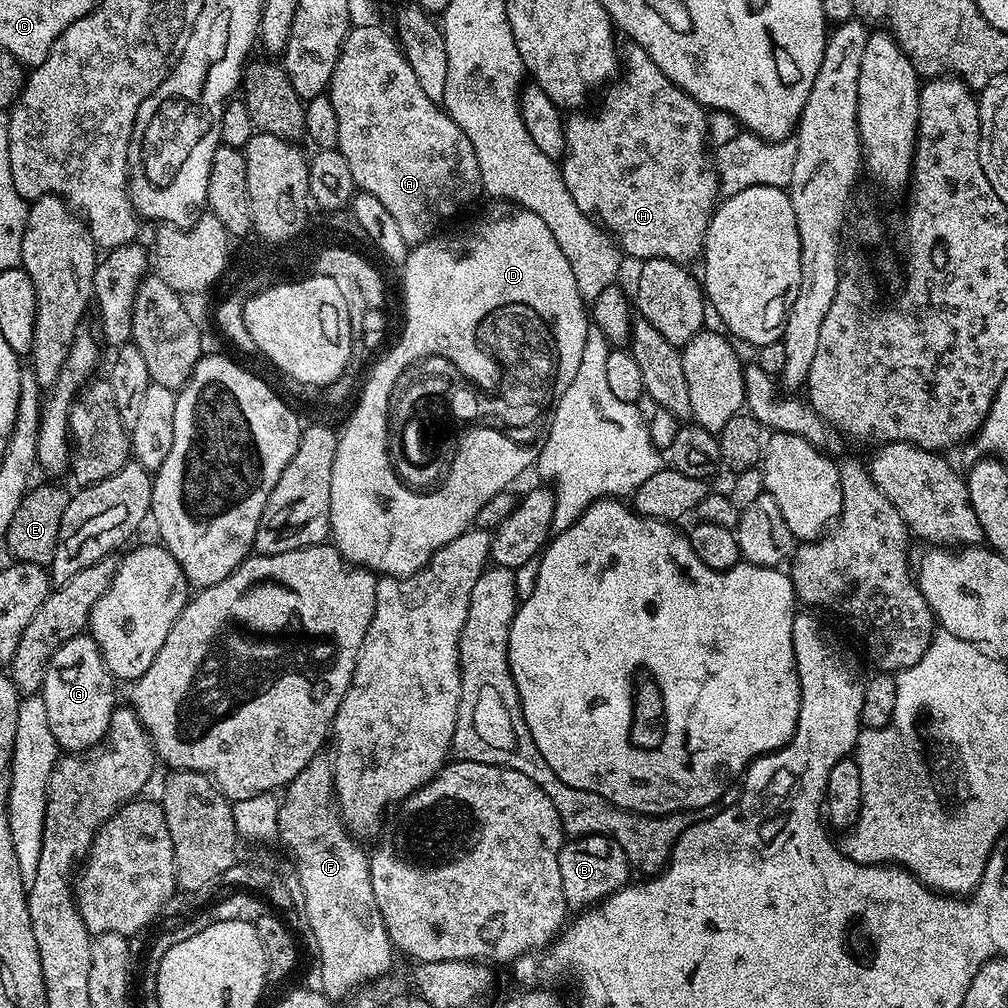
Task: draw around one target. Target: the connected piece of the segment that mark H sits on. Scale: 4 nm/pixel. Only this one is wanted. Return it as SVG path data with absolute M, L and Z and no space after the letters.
M632 44L629 49L629 52L625 51L622 56L622 75L615 82L607 85L600 109L597 112L590 113L589 116L586 114L587 111L580 110L567 117L564 133L566 134L568 150L565 152L562 161L564 181L574 198L574 202L578 202L578 210L582 210L590 217L595 217L611 233L625 257L633 256L636 262L666 258L672 260L675 264L688 266L691 265L691 260L699 261L701 259L708 223L712 221L712 213L716 211L718 197L721 195L720 178L716 175L713 161L710 159L708 145L709 113L703 104L698 103L694 98L690 98L690 94L686 94L674 82L670 82L670 78L666 78L666 74L662 74L662 70L658 70L658 66L654 66L650 54L646 54L646 50L642 50L642 46Z

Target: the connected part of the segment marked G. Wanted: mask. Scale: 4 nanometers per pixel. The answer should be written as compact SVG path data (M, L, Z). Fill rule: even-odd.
M81 634L58 646L46 666L46 678L38 693L46 702L46 719L57 749L68 754L83 754L107 737L112 712L118 706L116 687L117 681L104 665L91 635Z

